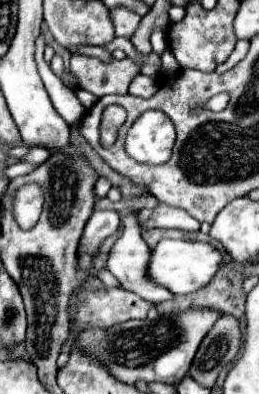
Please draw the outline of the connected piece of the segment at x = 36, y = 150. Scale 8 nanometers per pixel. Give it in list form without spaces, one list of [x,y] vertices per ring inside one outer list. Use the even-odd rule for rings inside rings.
[[[31,147],[29,155],[23,157],[23,161],[29,161],[29,163],[35,163],[35,165],[41,165],[43,161],[47,161],[51,155],[51,151],[43,149],[43,147]]]

